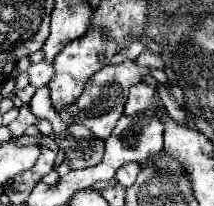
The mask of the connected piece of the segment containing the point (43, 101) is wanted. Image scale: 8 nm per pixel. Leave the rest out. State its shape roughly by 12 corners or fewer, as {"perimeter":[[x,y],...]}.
{"perimeter":[[48,84],[36,90],[30,108],[38,118],[50,120],[56,132],[60,122],[52,108]]}

